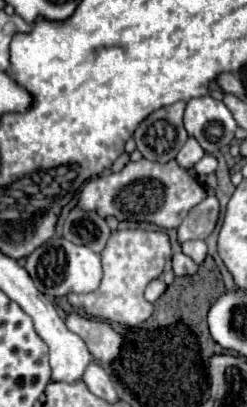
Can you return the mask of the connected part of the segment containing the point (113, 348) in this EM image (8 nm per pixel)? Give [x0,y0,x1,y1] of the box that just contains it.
[64,312,122,364]

